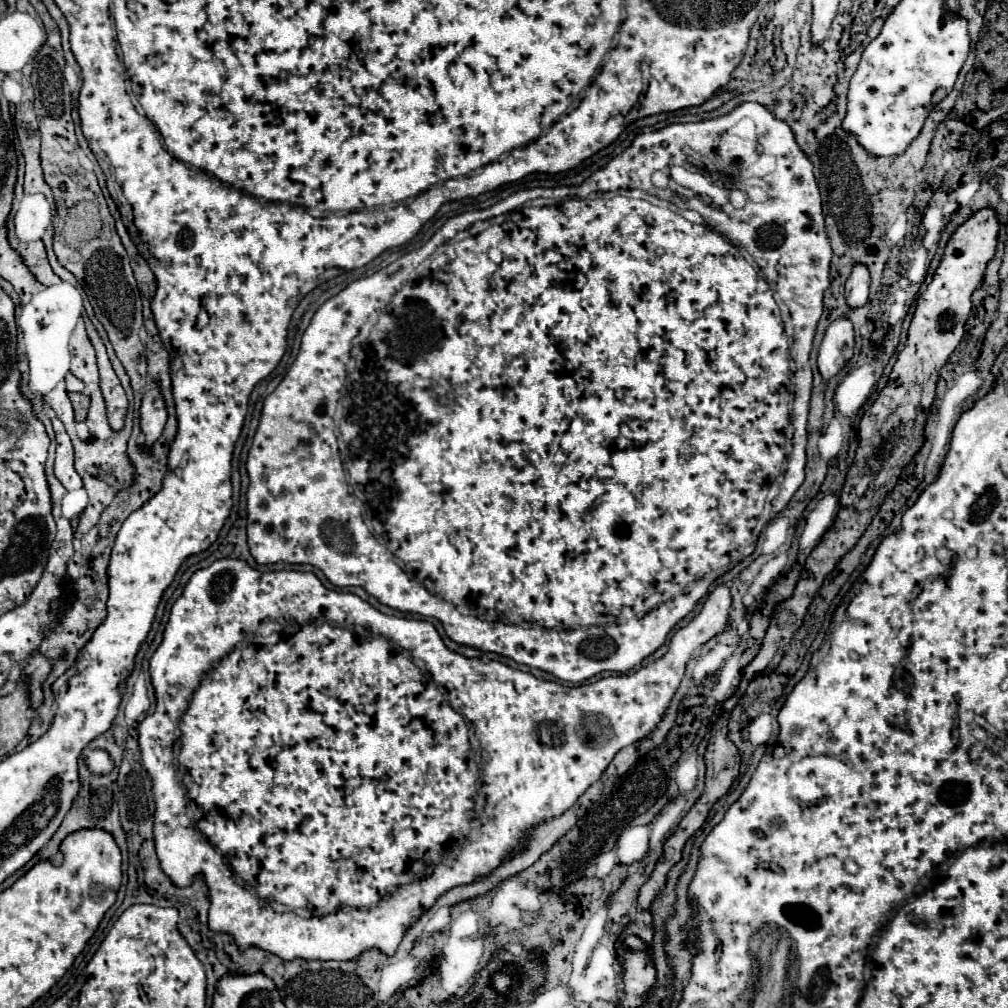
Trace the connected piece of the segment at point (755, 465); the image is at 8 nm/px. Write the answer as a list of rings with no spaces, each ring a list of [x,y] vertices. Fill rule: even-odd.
[[[740,103],[740,105],[738,105],[738,107],[736,107],[736,109],[732,109],[732,111],[730,111],[730,113],[728,113],[728,115],[722,115],[722,117],[718,117],[718,119],[706,119],[706,121],[698,121],[698,123],[672,123],[672,125],[666,125],[666,127],[662,127],[662,129],[658,129],[658,131],[652,131],[652,133],[640,133],[640,135],[638,135],[638,137],[636,137],[636,139],[634,139],[634,141],[632,141],[632,145],[630,145],[630,147],[628,147],[628,149],[626,149],[626,151],[622,151],[622,153],[620,153],[620,155],[618,155],[618,157],[614,157],[614,159],[612,159],[612,161],[610,161],[610,163],[608,163],[608,165],[606,165],[606,167],[602,167],[602,169],[600,169],[600,171],[596,171],[596,173],[592,173],[592,175],[590,175],[590,179],[588,179],[588,181],[586,181],[586,183],[584,183],[584,187],[582,187],[582,195],[588,195],[588,193],[598,193],[598,194],[597,194],[597,195],[595,195],[595,196],[592,196],[592,197],[590,197],[590,198],[587,198],[587,199],[582,199],[582,197],[572,197],[572,195],[568,195],[568,197],[567,197],[567,186],[557,186],[557,187],[553,187],[553,188],[543,188],[543,187],[542,187],[542,188],[541,188],[541,187],[536,187],[536,188],[531,188],[531,189],[524,189],[524,190],[520,190],[520,191],[518,191],[518,192],[516,192],[516,193],[513,193],[513,194],[512,194],[512,195],[510,195],[510,196],[508,196],[508,197],[507,197],[507,198],[505,198],[505,199],[504,199],[504,200],[502,200],[502,201],[501,201],[501,202],[498,202],[498,203],[496,203],[496,204],[494,204],[494,207],[489,207],[489,208],[486,208],[486,209],[482,209],[482,211],[467,211],[467,212],[464,212],[464,213],[460,213],[460,215],[456,215],[456,217],[452,217],[452,219],[450,219],[450,239],[454,239],[454,235],[456,235],[456,233],[458,233],[458,231],[464,231],[464,229],[468,229],[468,227],[470,227],[470,225],[472,225],[472,223],[476,223],[476,221],[496,221],[496,223],[490,223],[490,225],[488,225],[488,227],[486,227],[486,229],[484,229],[484,231],[482,231],[482,233],[480,233],[480,235],[474,235],[474,237],[468,237],[468,239],[462,239],[462,241],[450,241],[450,239],[448,239],[448,225],[442,225],[442,229],[438,229],[438,231],[436,231],[436,233],[434,233],[434,237],[432,237],[432,239],[430,239],[430,241],[428,241],[428,243],[426,243],[426,245],[424,245],[424,247],[420,247],[420,249],[416,249],[416,251],[410,251],[410,253],[406,253],[406,255],[402,255],[402,257],[400,257],[400,259],[398,259],[398,261],[394,261],[394,263],[392,263],[392,265],[388,265],[388,267],[386,267],[386,269],[382,269],[382,271],[378,271],[378,273],[374,273],[374,275],[370,275],[370,277],[362,277],[362,279],[356,279],[356,281],[352,281],[352,283],[350,283],[350,285],[348,285],[348,287],[346,287],[346,289],[342,289],[342,291],[340,291],[340,293],[338,293],[338,295],[334,295],[334,297],[330,297],[330,299],[328,299],[328,301],[326,301],[326,303],[324,303],[324,305],[320,305],[320,309],[318,309],[318,311],[316,311],[316,313],[314,313],[314,317],[312,317],[312,321],[310,321],[310,325],[308,325],[308,329],[306,329],[306,333],[304,333],[304,337],[302,337],[302,345],[300,345],[300,353],[298,353],[298,357],[296,357],[296,361],[294,361],[294,363],[292,363],[292,367],[290,367],[290,371],[288,371],[288,373],[286,373],[286,377],[284,377],[284,381],[280,381],[280,385],[278,385],[278,387],[276,387],[276,389],[274,389],[274,391],[272,391],[272,393],[270,393],[270,395],[268,395],[268,397],[266,397],[266,401],[264,401],[264,407],[262,407],[262,419],[260,419],[260,425],[258,425],[258,431],[256,431],[256,435],[254,435],[254,443],[252,443],[252,447],[250,447],[250,453],[248,453],[248,461],[246,461],[246,469],[248,469],[248,475],[250,475],[250,487],[248,487],[248,547],[250,547],[250,551],[252,551],[252,555],[254,555],[254,559],[256,559],[256,561],[258,561],[258,563],[260,563],[260,565],[268,565],[268,563],[278,563],[278,561],[284,561],[284,563],[308,563],[308,565],[316,565],[316,567],[318,567],[318,569],[322,569],[322,573],[324,573],[324,575],[326,575],[326,577],[328,577],[328,581],[330,581],[330,583],[334,583],[334,585],[338,585],[338,587],[350,587],[350,585],[358,585],[358,587],[364,587],[364,589],[366,589],[366,591],[368,591],[368,593],[370,593],[370,595],[374,595],[374,597],[376,597],[376,599],[378,599],[378,601],[380,601],[380,603],[384,603],[384,605],[388,605],[388,607],[392,607],[392,609],[398,609],[398,611],[410,611],[410,613],[418,613],[418,615],[424,615],[424,617],[434,617],[434,619],[438,619],[438,621],[440,621],[440,623],[442,623],[442,625],[444,625],[444,631],[446,631],[446,633],[448,633],[448,637],[450,637],[450,639],[452,639],[452,641],[456,641],[456,643],[460,643],[460,645],[470,645],[470,647],[476,647],[476,649],[482,649],[482,651],[492,651],[492,653],[496,653],[496,655],[504,655],[504,657],[510,657],[510,659],[514,659],[514,661],[516,661],[516,663],[522,663],[522,665],[528,665],[528,667],[534,667],[534,669],[540,669],[540,671],[546,671],[546,673],[550,673],[550,675],[554,675],[554,677],[556,677],[556,679],[560,679],[560,681],[570,681],[570,683],[580,683],[580,681],[586,681],[586,679],[590,679],[590,677],[594,677],[594,675],[598,675],[598,673],[600,673],[600,671],[618,671],[618,673],[624,673],[624,671],[628,671],[628,669],[632,669],[632,667],[636,667],[636,665],[640,665],[640,663],[642,663],[642,659],[646,659],[646,657],[648,657],[648,655],[652,655],[652,653],[654,653],[654,651],[656,651],[656,649],[658,649],[658,647],[662,647],[662,645],[664,645],[664,641],[666,641],[666,637],[668,637],[668,633],[670,633],[670,631],[672,631],[672,629],[674,629],[674,625],[676,625],[676,623],[678,623],[678,621],[682,621],[682,619],[684,619],[684,617],[686,617],[686,615],[688,615],[688,613],[690,613],[690,611],[692,611],[692,609],[694,609],[694,607],[696,607],[696,603],[698,603],[698,601],[700,601],[700,599],[702,599],[702,597],[704,597],[704,595],[706,595],[706,593],[708,593],[708,587],[710,587],[710,585],[712,585],[712,583],[714,583],[714,581],[716,581],[716,579],[718,579],[718,577],[720,577],[720,575],[724,575],[724,573],[726,573],[726,571],[728,571],[728,569],[730,569],[730,567],[734,567],[734,565],[736,565],[736,561],[740,561],[740,559],[744,559],[744,557],[748,557],[748,555],[752,555],[752,553],[754,553],[754,549],[756,549],[756,541],[758,541],[758,537],[760,537],[760,531],[762,531],[762,529],[764,529],[764,527],[766,527],[766,525],[768,525],[768,521],[770,521],[770,519],[774,519],[774,517],[776,517],[776,515],[778,515],[778,513],[782,513],[782,511],[784,511],[784,509],[786,509],[786,505],[788,505],[788,503],[790,503],[790,499],[792,499],[792,495],[794,495],[794,493],[796,493],[796,491],[798,491],[798,487],[800,487],[800,485],[802,485],[802,481],[804,481],[804,465],[806,465],[806,441],[808,441],[808,431],[806,431],[806,425],[808,425],[808,409],[810,409],[810,393],[812,393],[812,371],[810,371],[810,365],[808,365],[808,357],[810,357],[810,351],[812,351],[812,339],[814,339],[814,331],[816,331],[816,323],[818,323],[818,319],[820,319],[820,315],[822,315],[822,295],[824,295],[824,291],[826,291],[826,289],[828,289],[828,285],[830,285],[830,259],[832,259],[832,249],[830,249],[830,241],[828,241],[828,237],[826,237],[826,229],[824,229],[824,215],[822,215],[822,199],[820,199],[820,191],[818,191],[818,185],[816,185],[816,179],[814,179],[814,173],[812,173],[812,163],[810,163],[810,159],[808,159],[808,157],[806,157],[806,155],[804,155],[804,153],[802,153],[802,149],[800,149],[800,147],[798,147],[798,143],[796,143],[796,137],[794,137],[794,133],[792,133],[792,129],[790,129],[790,125],[788,125],[788,123],[786,123],[786,121],[782,121],[782,119],[776,119],[776,117],[774,117],[774,115],[772,115],[772,113],[770,113],[770,111],[768,111],[768,109],[766,109],[766,107],[762,107],[762,105],[760,105],[760,103]],[[744,117],[748,117],[748,119],[752,119],[752,121],[754,121],[754,125],[756,125],[756,135],[750,135],[750,131],[752,131],[752,127],[741,127],[741,131],[740,131],[740,132],[739,132],[739,135],[742,135],[742,137],[745,137],[745,138],[747,138],[747,137],[749,137],[749,138],[750,138],[750,136],[751,136],[751,138],[753,138],[753,139],[754,139],[754,137],[756,137],[756,139],[758,139],[758,145],[760,145],[760,147],[762,147],[762,151],[764,151],[764,153],[766,153],[766,155],[772,155],[772,157],[774,157],[774,169],[772,169],[772,173],[768,173],[768,175],[762,175],[762,177],[752,177],[752,185],[756,185],[756,186],[749,186],[749,185],[747,185],[747,184],[746,184],[746,183],[744,183],[744,182],[743,182],[743,181],[742,181],[742,182],[739,182],[739,181],[738,181],[738,182],[735,182],[735,183],[732,183],[732,184],[733,184],[733,185],[735,185],[735,187],[737,187],[737,188],[742,188],[742,190],[746,190],[746,191],[747,191],[747,192],[749,192],[749,191],[750,191],[750,189],[751,189],[751,188],[753,188],[753,187],[754,187],[754,188],[757,188],[757,190],[758,190],[758,189],[759,189],[759,188],[760,188],[760,187],[765,187],[765,188],[761,188],[761,189],[763,189],[763,190],[764,190],[764,191],[766,191],[766,193],[767,193],[767,194],[768,194],[768,196],[769,196],[769,198],[768,198],[768,199],[767,199],[767,200],[766,200],[766,201],[762,201],[762,202],[757,202],[757,201],[752,201],[752,200],[750,200],[750,199],[749,199],[749,195],[747,195],[747,203],[746,203],[746,204],[745,204],[745,206],[744,206],[744,207],[742,207],[742,209],[736,209],[736,207],[732,207],[732,204],[731,204],[731,203],[730,203],[730,202],[728,202],[728,203],[729,203],[729,204],[726,204],[726,205],[722,205],[722,207],[716,207],[716,205],[698,205],[698,207],[696,207],[696,209],[698,209],[698,211],[700,211],[700,213],[696,213],[696,211],[688,211],[688,209],[686,209],[686,199],[678,199],[678,197],[674,197],[674,195],[670,195],[670,193],[664,193],[664,191],[660,191],[660,189],[658,189],[658,187],[654,187],[654,185],[652,185],[652,181],[650,181],[650,177],[652,177],[652,173],[654,173],[654,171],[664,171],[664,173],[668,173],[668,171],[670,171],[670,167],[672,167],[672,165],[676,165],[676,161],[678,161],[678,157],[680,157],[680,153],[682,153],[682,147],[690,147],[690,149],[692,149],[692,151],[696,151],[696,153],[700,153],[700,155],[710,155],[710,161],[718,161],[718,157],[716,157],[716,147],[718,147],[718,137],[720,137],[720,135],[722,135],[722,133],[726,133],[726,131],[727,131],[727,130],[734,130],[734,128],[733,128],[733,127],[734,127],[734,125],[736,125],[736,123],[738,123],[738,121],[740,121],[740,119],[744,119]],[[645,191],[650,191],[650,193],[654,193],[654,195],[658,195],[658,197],[662,197],[662,199],[670,199],[670,201],[674,201],[674,203],[676,203],[676,205],[678,205],[678,207],[682,207],[682,209],[686,209],[686,211],[680,211],[680,215],[682,215],[682,217],[680,217],[680,215],[678,215],[678,213],[674,213],[674,211],[670,211],[670,209],[666,209],[666,207],[661,207],[661,206],[657,206],[657,205],[654,205],[654,204],[652,204],[652,203],[651,203],[651,202],[650,202],[650,197],[648,197],[648,195],[649,195],[649,196],[652,196],[652,195],[650,195],[650,194],[648,194],[648,193],[647,193],[647,192],[645,192]],[[358,343],[359,343],[359,344],[360,344],[360,353],[356,353],[356,357],[354,357],[354,355],[352,355],[352,363],[350,363],[350,365],[348,365],[348,379],[346,379],[346,363],[348,363],[348,362],[349,362],[349,361],[350,361],[350,359],[351,359],[351,349],[352,349],[352,348],[353,348],[353,347],[354,347],[354,346],[355,346],[355,345],[356,345],[356,344],[358,344]],[[416,371],[418,371],[418,373],[420,373],[420,379],[418,379],[418,389],[414,389],[414,375],[412,375],[412,373],[416,373]],[[342,381],[346,381],[346,385],[344,385],[344,399],[342,399],[342,407],[344,407],[344,419],[342,419],[342,421],[340,421],[340,435],[342,435],[342,439],[344,439],[344,441],[346,441],[346,443],[348,443],[348,451],[350,451],[350,453],[352,453],[352,457],[354,457],[354,459],[362,459],[362,461],[366,461],[366,463],[368,463],[368,465],[370,465],[370,467],[368,467],[368,473],[370,473],[370,475],[368,475],[368,483],[364,483],[364,485],[366,485],[366,487],[364,487],[364,489],[360,489],[360,491],[356,491],[356,489],[354,489],[354,495],[356,495],[356,497],[358,497],[358,499],[362,499],[362,503],[364,503],[364,505],[368,505],[368,509],[370,509],[370,514],[369,514],[369,512],[367,512],[367,514],[366,514],[366,513],[365,513],[365,512],[363,512],[363,511],[361,511],[361,515],[360,515],[360,509],[358,509],[358,505],[356,505],[356,503],[355,503],[355,498],[354,498],[354,496],[353,496],[353,495],[350,495],[350,493],[348,493],[348,483],[344,483],[344,481],[346,481],[346,473],[344,473],[344,467],[342,467],[342,461],[340,461],[340,453],[338,453],[338,441],[337,441],[337,436],[336,436],[336,434],[335,434],[335,433],[334,433],[334,432],[336,432],[336,431],[337,431],[337,427],[336,427],[336,428],[335,428],[335,429],[334,429],[334,409],[336,409],[336,403],[338,403],[338,395],[340,395],[340,389],[342,389]],[[458,605],[474,605],[474,607],[476,607],[476,611],[478,611],[478,613],[480,613],[480,615],[482,615],[482,617],[484,617],[484,619],[478,619],[478,617],[474,617],[474,615],[470,615],[470,617],[466,617],[466,615],[460,615],[460,613],[458,613],[458,609],[456,609],[456,607],[458,607]]]

